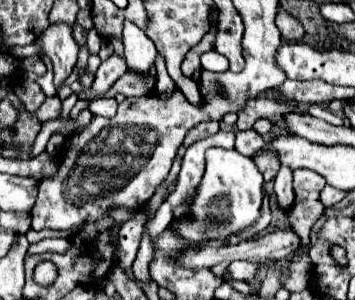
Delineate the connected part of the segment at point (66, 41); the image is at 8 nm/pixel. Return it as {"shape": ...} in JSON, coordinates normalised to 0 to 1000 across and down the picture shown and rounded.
{"shape":[[[186,80],[141,87],[113,120],[113,147],[118,147],[118,173],[146,200],[152,287],[158,300],[169,300],[180,287],[180,267],[197,253],[225,167],[203,127],[203,93]]]}

